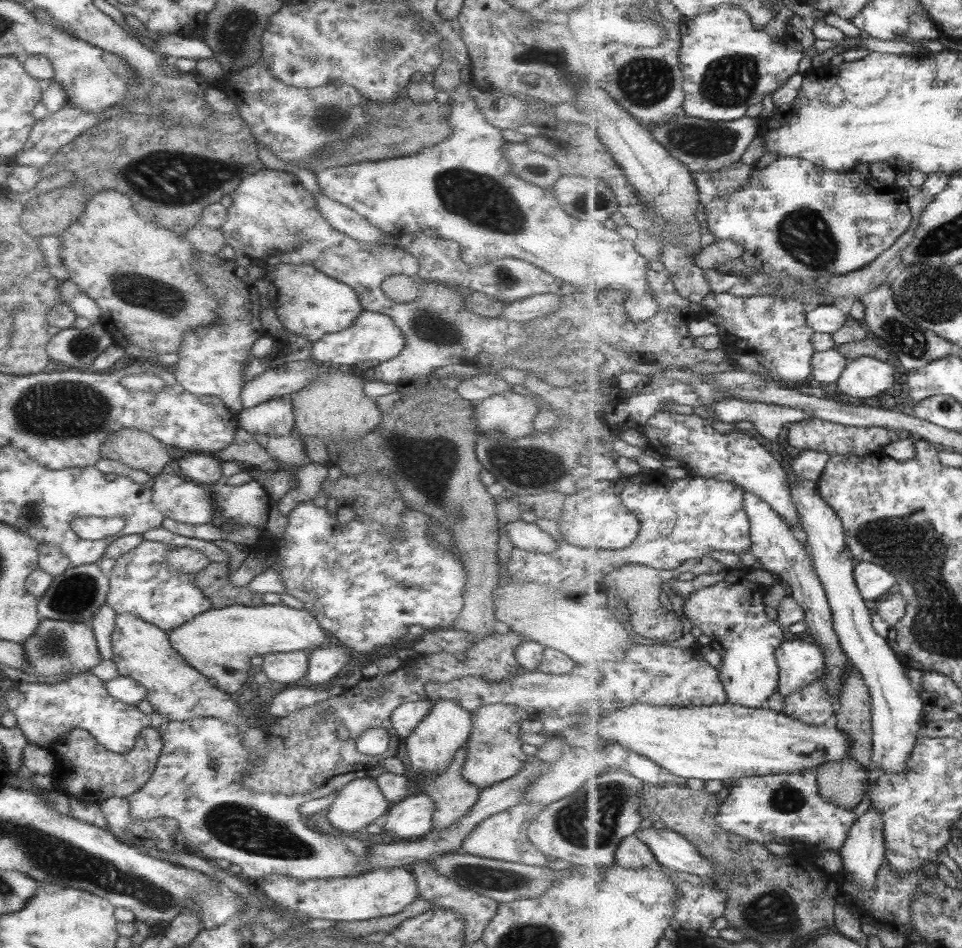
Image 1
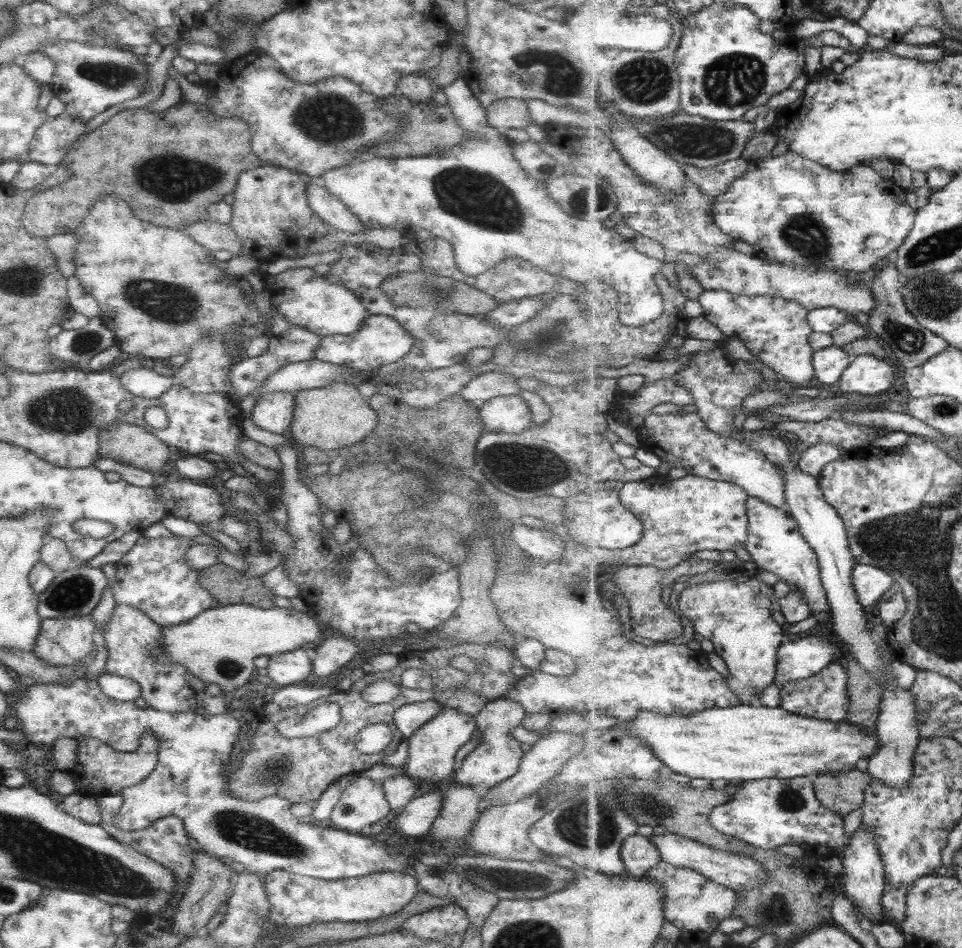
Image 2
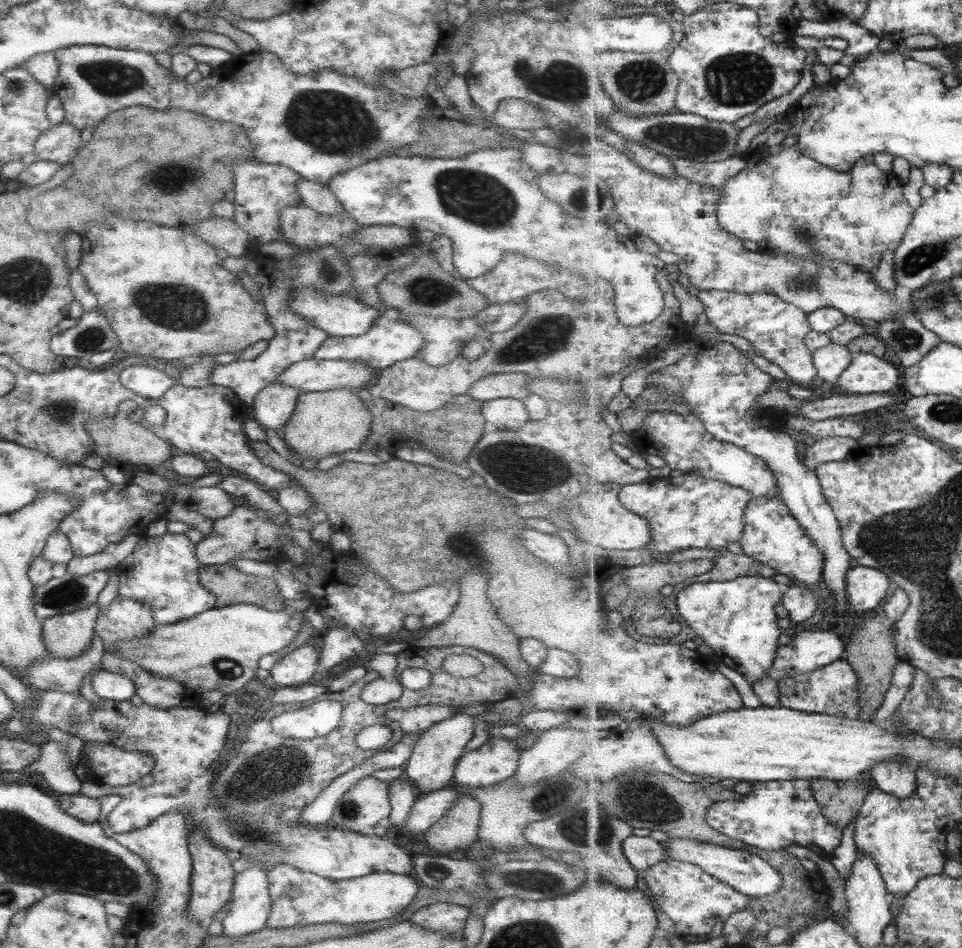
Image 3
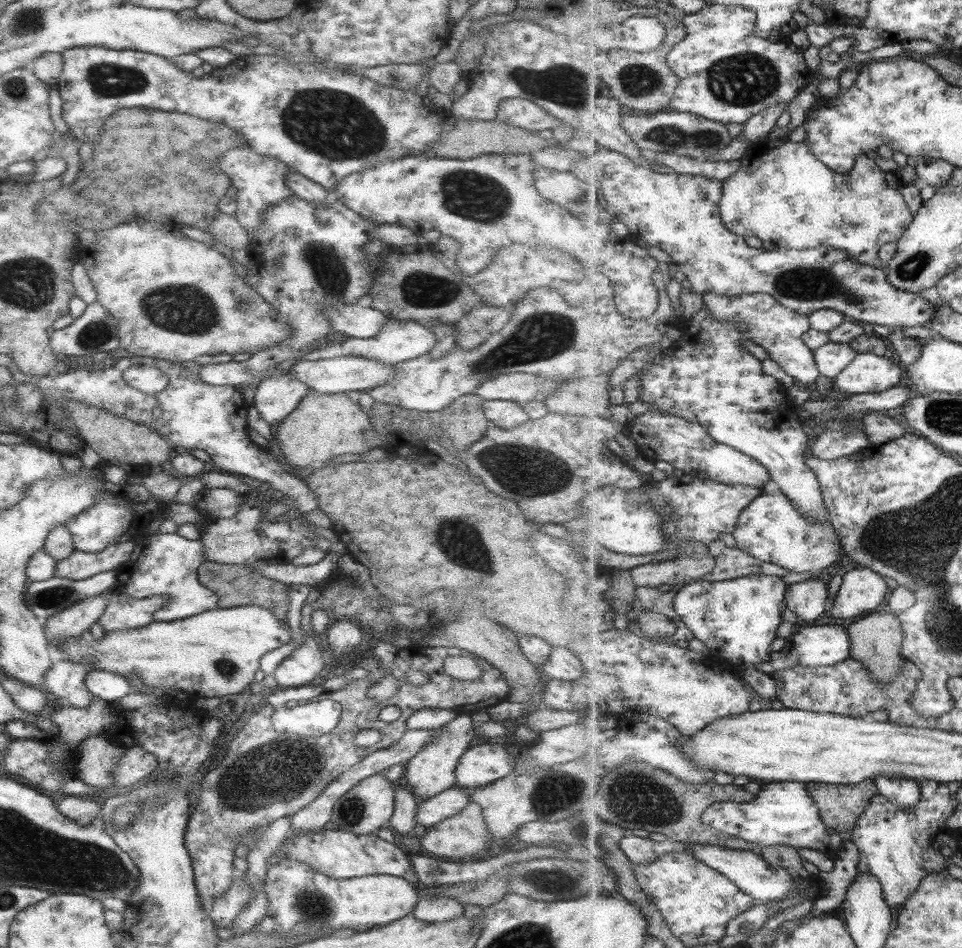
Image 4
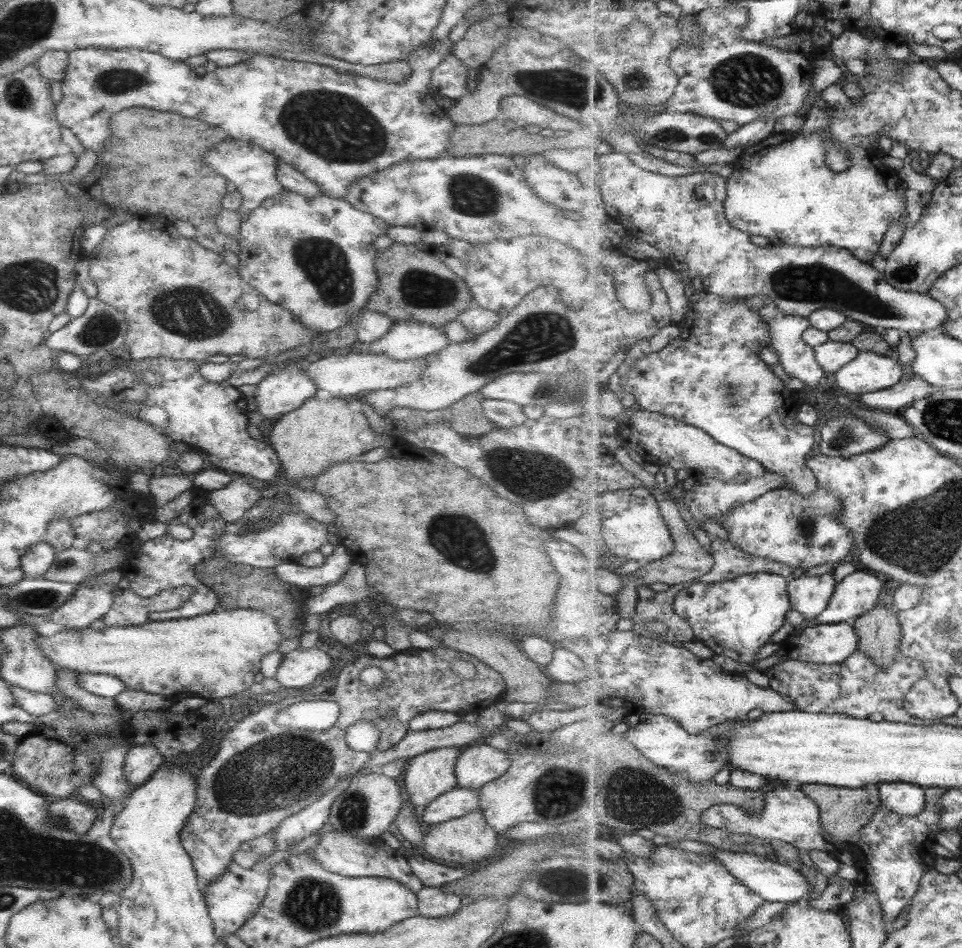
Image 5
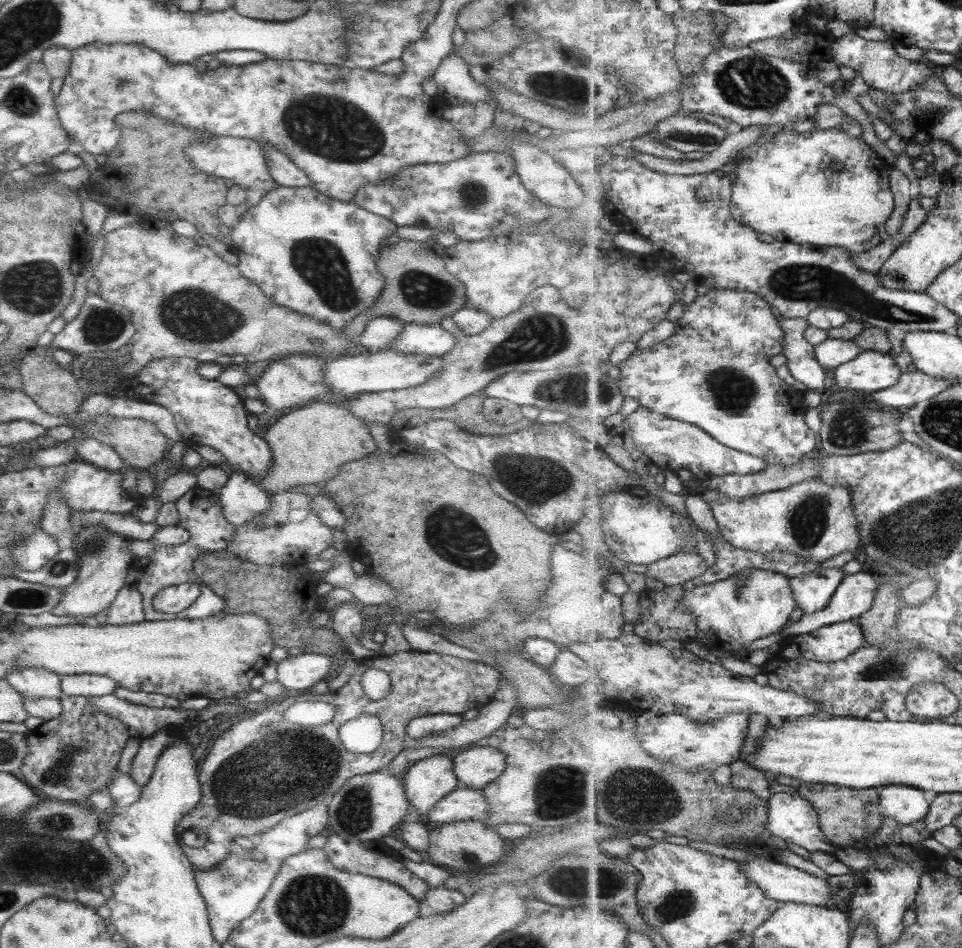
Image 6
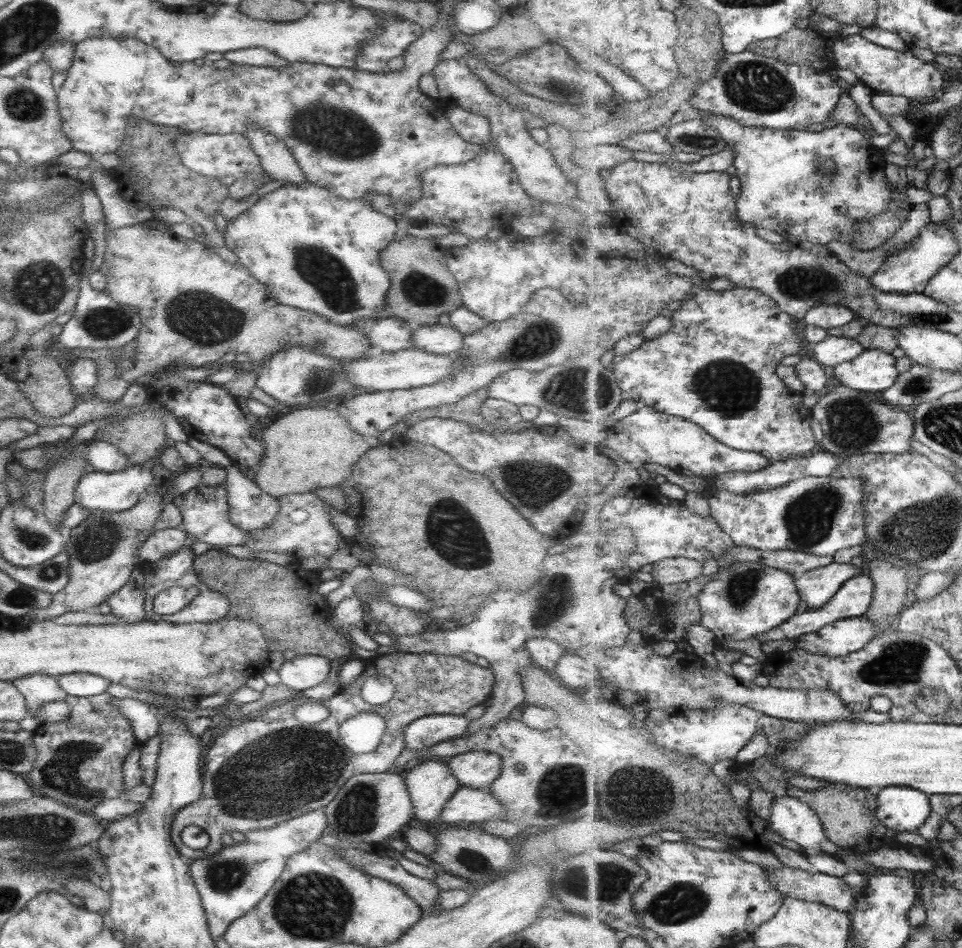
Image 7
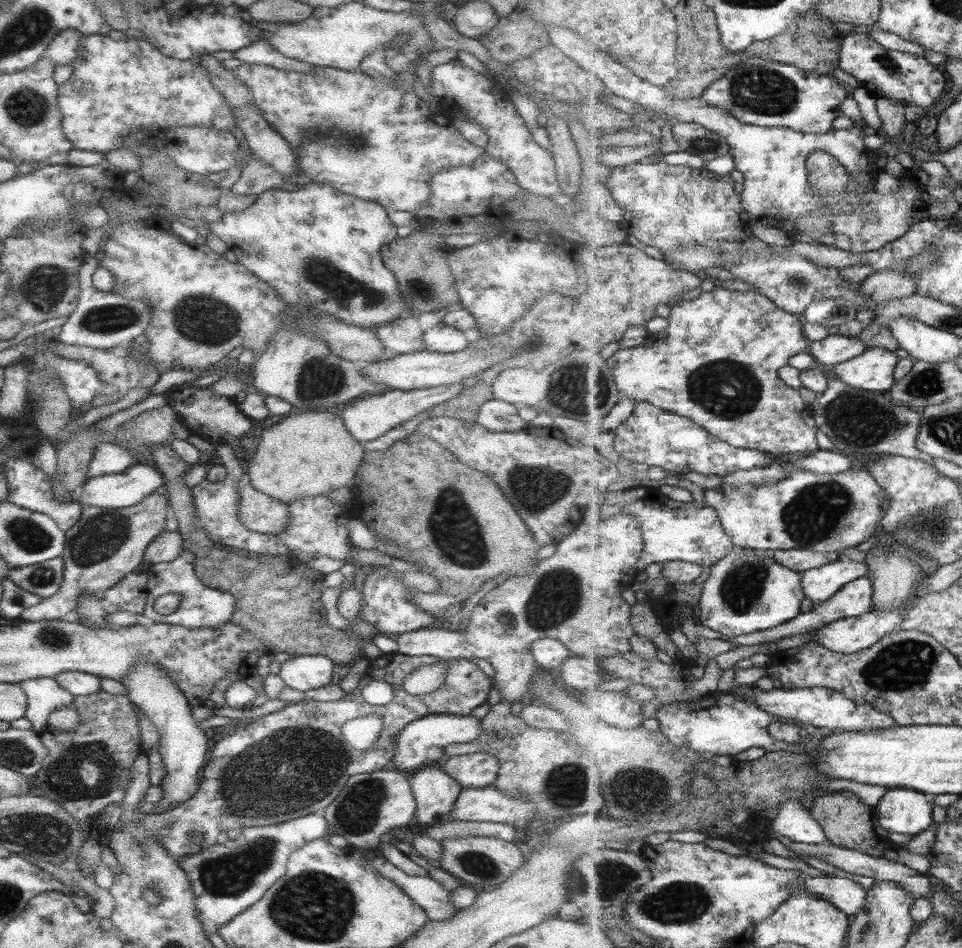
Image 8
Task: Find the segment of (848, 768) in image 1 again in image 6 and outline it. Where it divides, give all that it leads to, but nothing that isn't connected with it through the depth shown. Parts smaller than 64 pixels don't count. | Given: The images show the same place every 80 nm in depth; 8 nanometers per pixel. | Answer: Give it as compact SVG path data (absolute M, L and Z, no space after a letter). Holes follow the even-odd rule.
M803 783L796 787L796 791L816 806L825 836L840 848L865 842L884 821L878 788L858 789L837 784Z

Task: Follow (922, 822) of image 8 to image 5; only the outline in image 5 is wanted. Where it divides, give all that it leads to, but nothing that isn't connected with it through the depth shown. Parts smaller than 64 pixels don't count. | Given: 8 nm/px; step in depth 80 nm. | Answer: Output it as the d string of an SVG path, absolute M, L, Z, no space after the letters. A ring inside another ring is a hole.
M879 783L881 808L903 816L915 816L925 810L926 788L911 783Z

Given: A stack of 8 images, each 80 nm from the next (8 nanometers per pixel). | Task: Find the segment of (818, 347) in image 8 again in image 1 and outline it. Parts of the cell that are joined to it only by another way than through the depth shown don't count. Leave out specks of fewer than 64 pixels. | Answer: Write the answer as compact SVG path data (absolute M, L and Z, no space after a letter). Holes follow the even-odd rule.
M836 348L815 352L812 358L813 374L811 379L813 384L815 382L836 383L842 377L849 362L850 359Z

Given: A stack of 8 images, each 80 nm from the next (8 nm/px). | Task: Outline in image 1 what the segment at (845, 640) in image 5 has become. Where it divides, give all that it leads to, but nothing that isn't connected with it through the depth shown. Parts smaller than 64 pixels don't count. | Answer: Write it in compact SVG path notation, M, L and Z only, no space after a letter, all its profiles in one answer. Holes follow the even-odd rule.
M789 640L777 647L776 659L780 665L778 691L785 697L804 686L813 684L826 673L823 648L806 640Z

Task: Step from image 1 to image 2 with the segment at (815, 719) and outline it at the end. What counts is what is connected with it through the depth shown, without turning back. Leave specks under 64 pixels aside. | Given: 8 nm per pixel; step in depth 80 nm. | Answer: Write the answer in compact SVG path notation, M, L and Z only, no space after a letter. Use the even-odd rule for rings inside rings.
M831 663L819 674L811 678L788 682L782 687L781 708L789 712L795 712L799 716L809 718L820 718L821 720L832 720L839 722L846 720L850 698L848 695L848 671L839 663Z

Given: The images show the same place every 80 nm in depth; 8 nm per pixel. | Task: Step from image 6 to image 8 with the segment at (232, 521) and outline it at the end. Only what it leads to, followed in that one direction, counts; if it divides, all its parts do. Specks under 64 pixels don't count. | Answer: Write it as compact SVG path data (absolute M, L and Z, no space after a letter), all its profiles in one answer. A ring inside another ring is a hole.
M246 479L239 480L236 490L239 495L237 520L247 531L267 535L283 532L289 520L287 504L255 492Z

